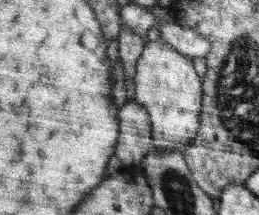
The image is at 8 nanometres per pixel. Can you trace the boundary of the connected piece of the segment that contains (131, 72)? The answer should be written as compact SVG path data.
M125 27L121 28L118 40L118 57L124 67L124 83L126 84L126 99L135 98L135 69L138 58L143 52L142 38Z

